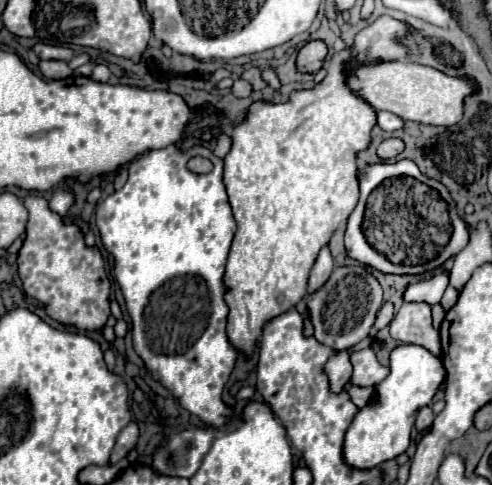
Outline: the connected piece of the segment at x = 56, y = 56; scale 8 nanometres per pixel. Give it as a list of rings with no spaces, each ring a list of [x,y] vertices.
[[[34,44],[32,50],[40,56],[40,60],[64,60],[64,62],[68,62],[74,56],[74,52],[70,48],[64,48],[64,46]]]

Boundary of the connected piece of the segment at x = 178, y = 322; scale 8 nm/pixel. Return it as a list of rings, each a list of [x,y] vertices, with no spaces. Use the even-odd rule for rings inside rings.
[[[168,146],[134,158],[128,164],[126,184],[98,204],[96,226],[104,250],[114,258],[114,278],[132,320],[134,350],[144,360],[148,374],[170,390],[182,408],[196,414],[202,422],[212,428],[226,428],[232,410],[222,402],[220,394],[228,380],[226,372],[234,370],[240,352],[226,336],[228,306],[224,302],[226,286],[222,278],[236,222],[222,184],[222,160],[206,146],[192,146],[188,150]],[[192,156],[208,158],[214,170],[210,174],[192,174],[186,168]]]

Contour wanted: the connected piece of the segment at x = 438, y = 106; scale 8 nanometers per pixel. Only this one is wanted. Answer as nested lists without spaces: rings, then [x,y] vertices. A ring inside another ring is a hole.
[[[410,60],[382,62],[374,66],[358,66],[348,80],[350,88],[376,110],[388,110],[402,120],[414,120],[430,126],[454,126],[462,120],[462,104],[466,96],[476,92],[476,84],[466,78],[446,76],[440,70]]]

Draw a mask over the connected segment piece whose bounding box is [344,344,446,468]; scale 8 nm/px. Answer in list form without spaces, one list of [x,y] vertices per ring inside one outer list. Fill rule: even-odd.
[[[402,344],[394,348],[390,352],[388,368],[388,376],[374,386],[374,398],[356,412],[350,428],[346,430],[344,458],[354,468],[374,468],[406,452],[418,410],[432,402],[446,378],[442,360],[418,344]]]

